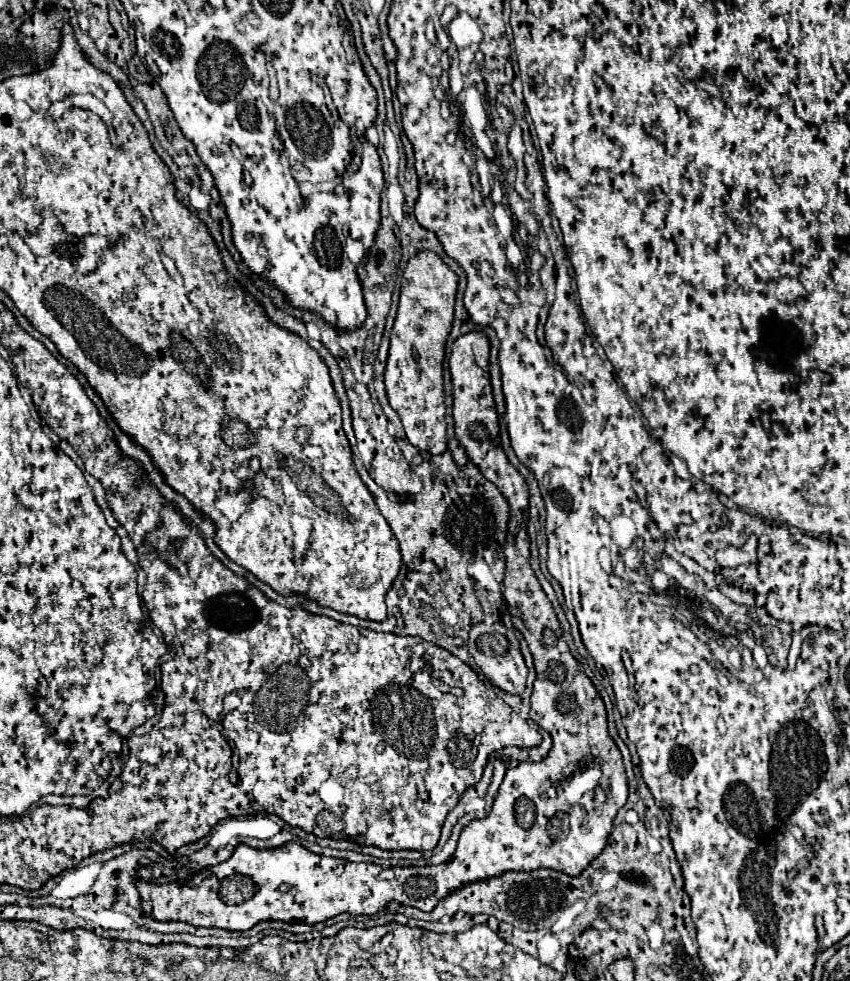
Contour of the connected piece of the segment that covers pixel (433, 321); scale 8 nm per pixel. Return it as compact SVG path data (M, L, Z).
M421 251L409 259L401 281L401 299L391 331L391 349L385 369L389 405L397 411L409 443L431 455L447 451L443 357L445 341L453 323L455 293L457 275L433 251Z

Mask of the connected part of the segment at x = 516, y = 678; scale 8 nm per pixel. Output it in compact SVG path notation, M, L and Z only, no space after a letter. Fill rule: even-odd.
M503 623L473 625L469 631L469 653L493 685L497 685L499 689L503 689L511 695L521 695L525 691L527 665L523 661L523 655L519 649L519 639L515 637L513 629L507 629Z

